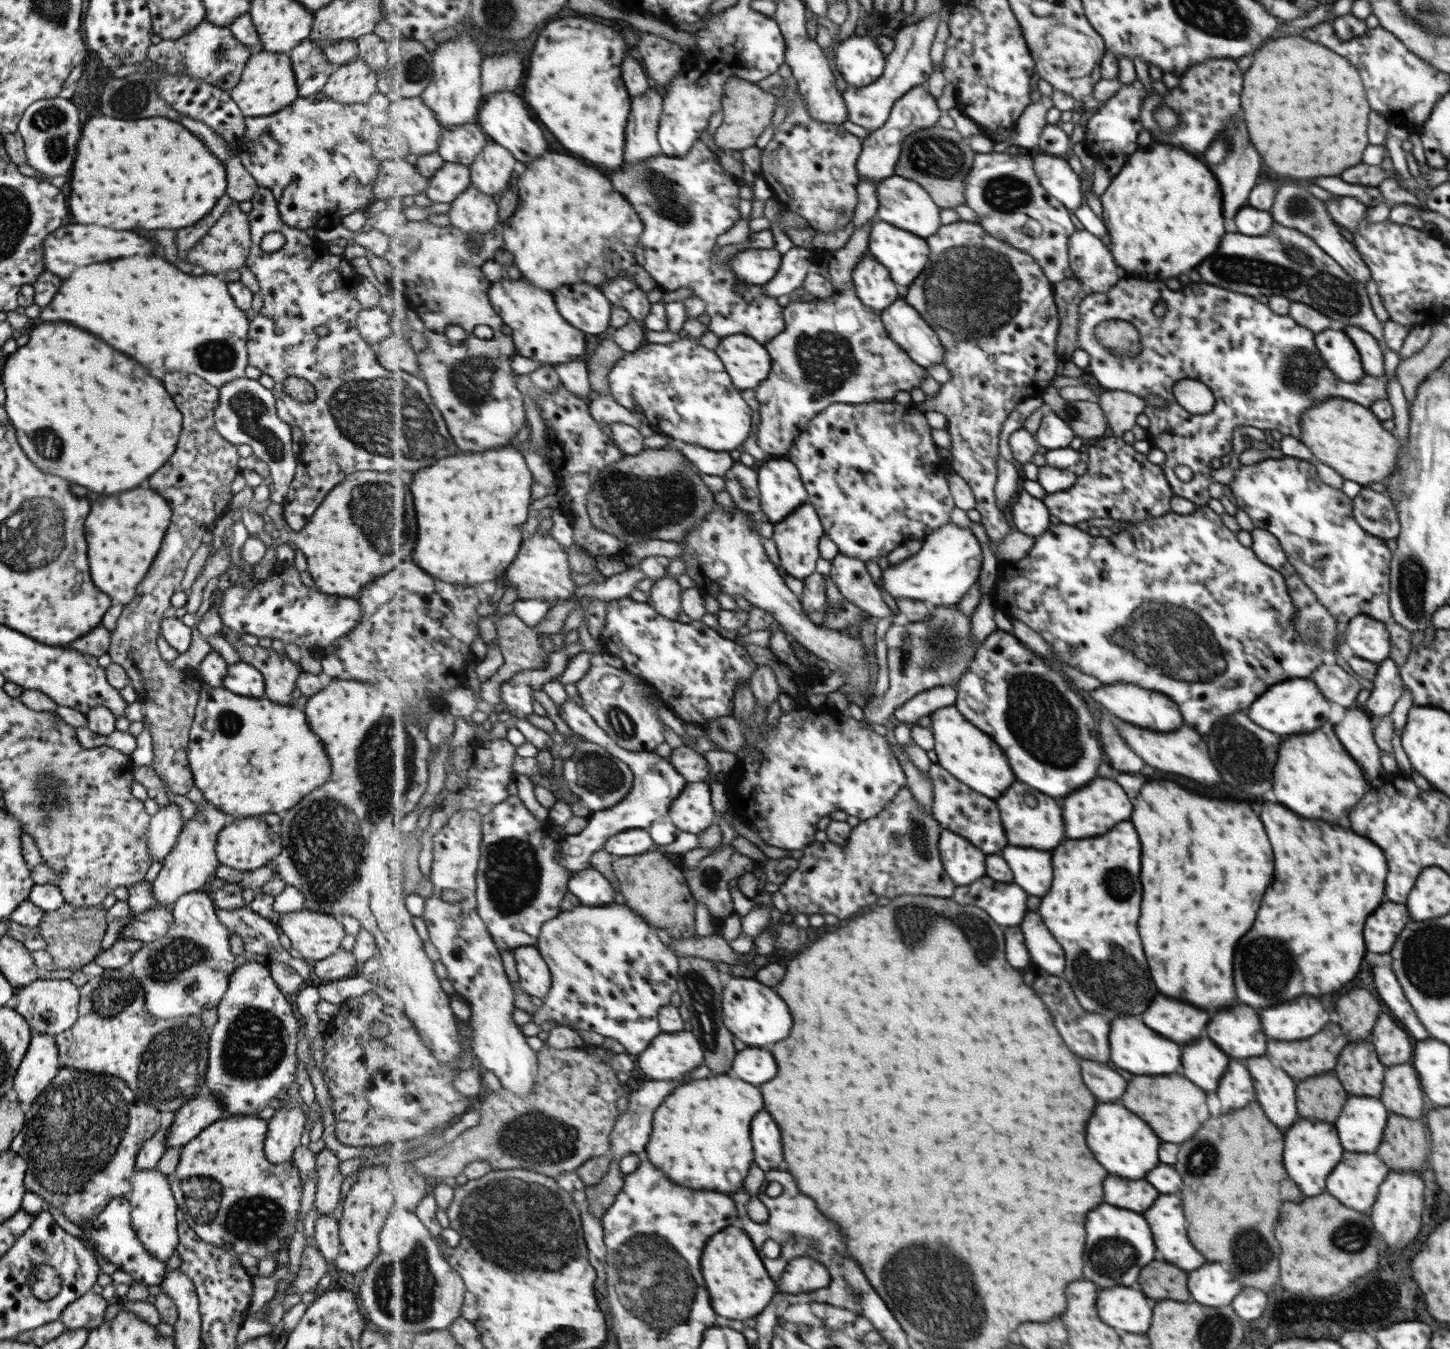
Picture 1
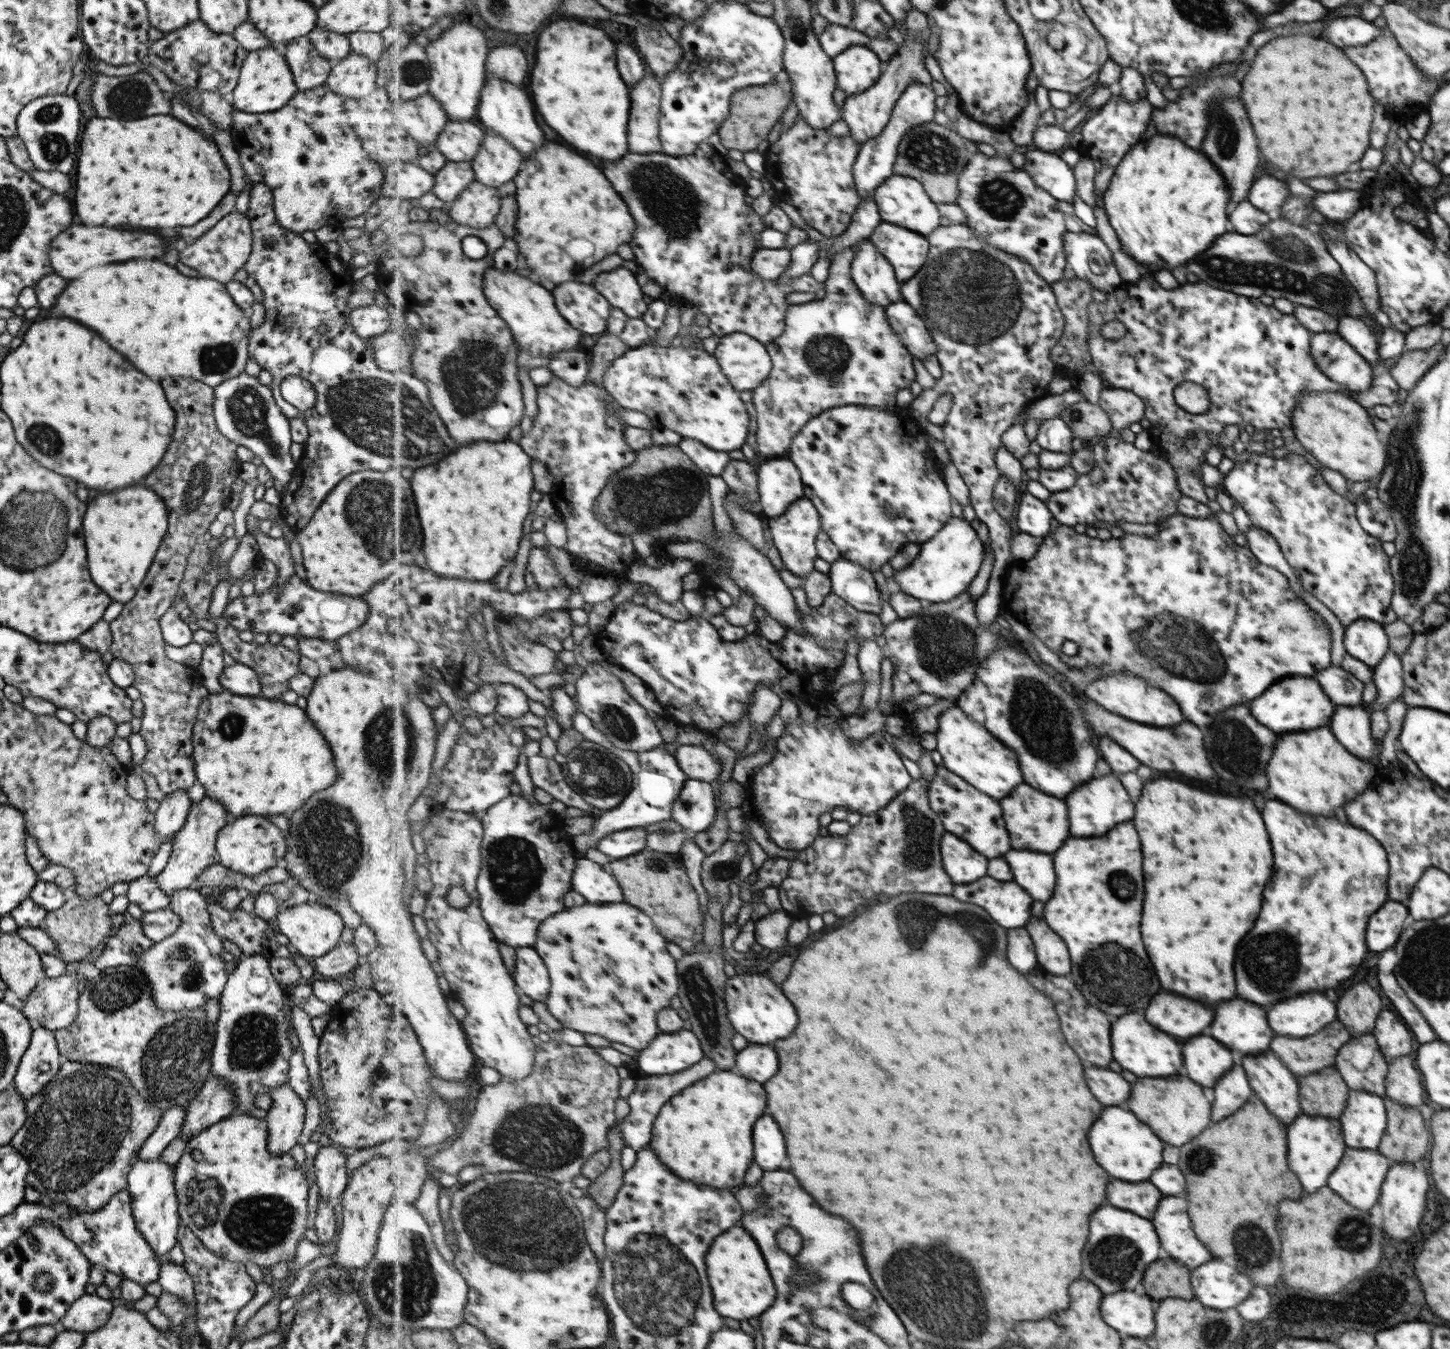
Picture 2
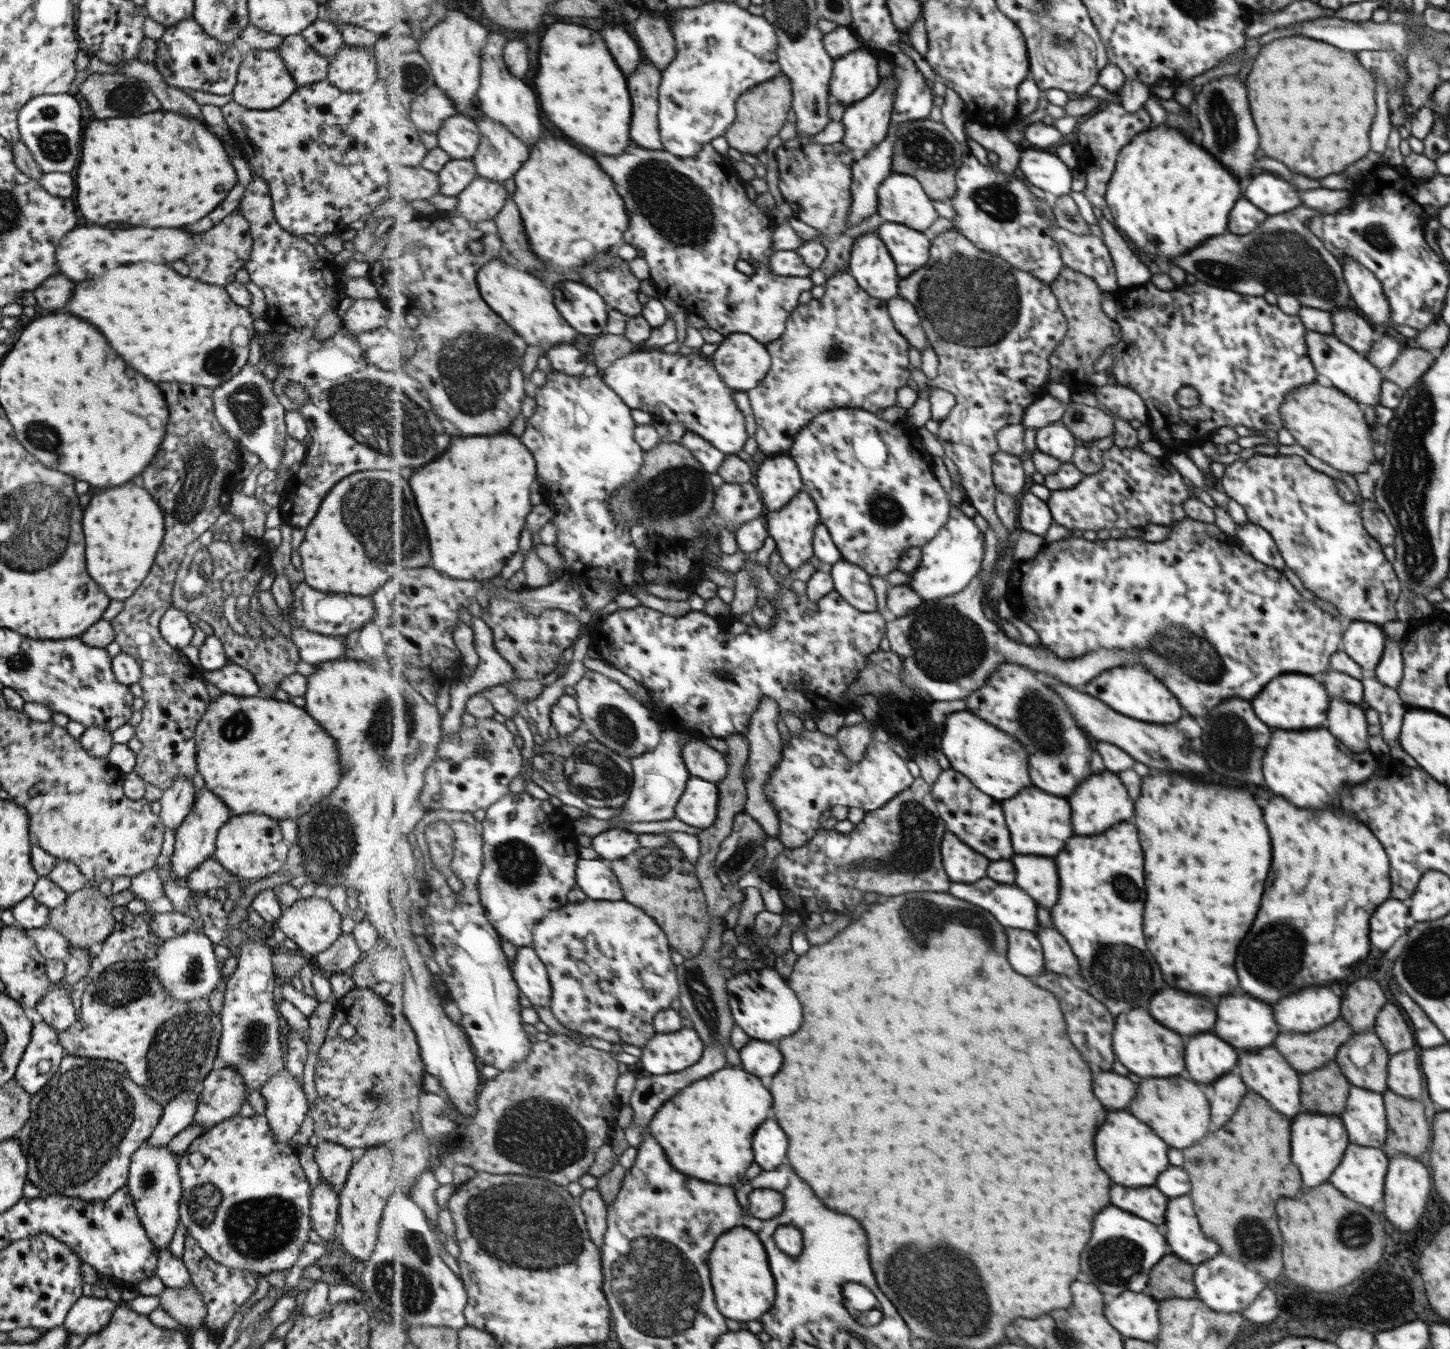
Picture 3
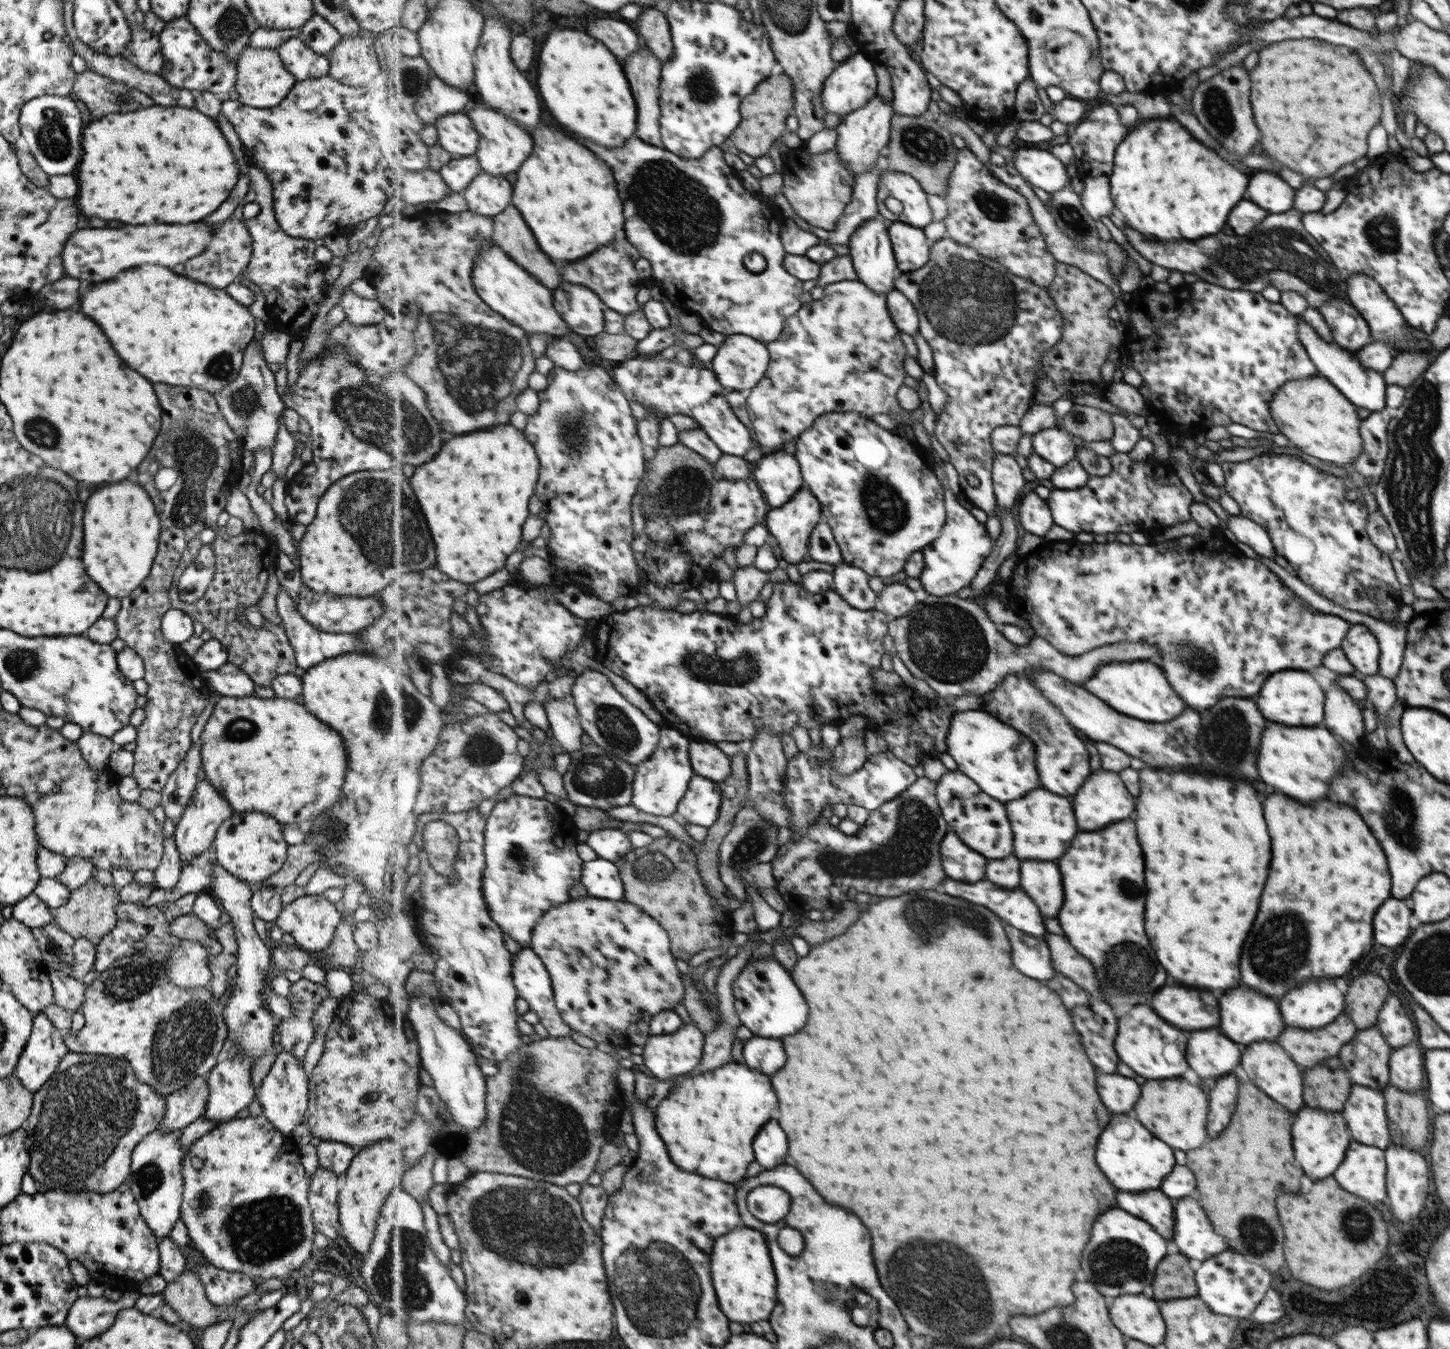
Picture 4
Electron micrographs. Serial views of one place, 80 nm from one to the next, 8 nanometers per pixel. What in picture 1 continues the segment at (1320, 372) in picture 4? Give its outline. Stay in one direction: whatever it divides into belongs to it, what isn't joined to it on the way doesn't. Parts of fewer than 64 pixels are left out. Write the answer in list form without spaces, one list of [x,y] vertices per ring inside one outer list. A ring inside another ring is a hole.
[[[1327,328],[1315,334],[1316,350],[1337,380],[1357,383],[1365,376],[1360,353],[1352,338],[1341,329]]]

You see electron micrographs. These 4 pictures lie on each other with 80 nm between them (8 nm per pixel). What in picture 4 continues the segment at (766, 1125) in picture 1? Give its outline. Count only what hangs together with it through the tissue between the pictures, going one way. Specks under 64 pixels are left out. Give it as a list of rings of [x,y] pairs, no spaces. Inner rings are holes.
[[[777,1120],[769,1122],[769,1126],[761,1130],[761,1138],[757,1138],[755,1142],[755,1150],[757,1162],[763,1164],[765,1168],[775,1168],[785,1162],[789,1154],[789,1140]]]

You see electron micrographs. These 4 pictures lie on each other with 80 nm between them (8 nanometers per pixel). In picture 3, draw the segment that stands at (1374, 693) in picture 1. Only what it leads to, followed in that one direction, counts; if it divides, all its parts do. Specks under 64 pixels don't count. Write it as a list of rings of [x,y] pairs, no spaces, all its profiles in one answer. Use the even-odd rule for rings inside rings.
[[[1385,635],[1384,652],[1375,668],[1375,678],[1389,688],[1396,688],[1402,675],[1402,644]]]

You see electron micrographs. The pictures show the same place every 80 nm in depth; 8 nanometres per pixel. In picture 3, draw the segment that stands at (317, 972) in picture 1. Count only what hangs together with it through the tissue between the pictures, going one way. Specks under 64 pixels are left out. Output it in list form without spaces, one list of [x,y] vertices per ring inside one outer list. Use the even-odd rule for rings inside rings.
[[[341,933],[323,952],[313,956],[313,960],[324,975],[348,973],[350,967],[358,962],[359,953],[353,937]]]

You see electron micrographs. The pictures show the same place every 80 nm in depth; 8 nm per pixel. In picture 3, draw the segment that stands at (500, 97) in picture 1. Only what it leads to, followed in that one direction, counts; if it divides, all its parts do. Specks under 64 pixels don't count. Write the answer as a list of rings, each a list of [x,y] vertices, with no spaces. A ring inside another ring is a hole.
[[[489,32],[488,44],[484,48],[483,65],[481,70],[481,86],[478,93],[480,107],[478,109],[487,118],[491,118],[506,126],[516,137],[526,143],[535,144],[541,136],[543,124],[541,124],[541,110],[537,102],[537,94],[533,88],[529,88],[521,77],[509,71],[504,59],[504,48],[508,40],[501,32]]]

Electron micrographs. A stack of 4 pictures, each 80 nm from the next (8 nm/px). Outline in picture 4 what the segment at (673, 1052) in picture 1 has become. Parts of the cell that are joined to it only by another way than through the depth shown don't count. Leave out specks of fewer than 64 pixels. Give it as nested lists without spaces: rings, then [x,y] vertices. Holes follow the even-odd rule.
[[[695,1022],[673,1034],[653,1035],[643,1047],[645,1066],[662,1081],[691,1072],[705,1054],[705,1033]]]

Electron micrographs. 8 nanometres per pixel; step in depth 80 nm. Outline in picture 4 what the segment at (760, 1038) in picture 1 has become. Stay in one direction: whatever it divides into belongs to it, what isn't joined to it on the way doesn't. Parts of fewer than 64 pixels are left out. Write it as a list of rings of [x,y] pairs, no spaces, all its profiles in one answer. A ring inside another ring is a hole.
[[[775,953],[757,955],[741,971],[733,988],[739,1016],[753,1034],[765,1038],[783,1038],[799,1032],[809,1018],[809,1004],[795,984],[792,972],[776,957]]]

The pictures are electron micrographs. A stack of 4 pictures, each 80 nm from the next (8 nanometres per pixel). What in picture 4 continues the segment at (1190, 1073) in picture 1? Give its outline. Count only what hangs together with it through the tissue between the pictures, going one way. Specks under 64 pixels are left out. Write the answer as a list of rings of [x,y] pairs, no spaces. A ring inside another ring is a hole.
[[[1195,1030],[1189,1038],[1189,1068],[1199,1078],[1223,1076],[1239,1064],[1239,1048],[1217,1030]]]

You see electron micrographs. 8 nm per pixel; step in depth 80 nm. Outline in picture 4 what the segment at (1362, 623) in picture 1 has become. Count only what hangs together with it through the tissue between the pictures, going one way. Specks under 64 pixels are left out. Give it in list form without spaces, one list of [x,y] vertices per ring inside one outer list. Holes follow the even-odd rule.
[[[1350,623],[1340,649],[1351,666],[1361,674],[1376,674],[1379,669],[1380,647],[1377,638],[1364,624]]]

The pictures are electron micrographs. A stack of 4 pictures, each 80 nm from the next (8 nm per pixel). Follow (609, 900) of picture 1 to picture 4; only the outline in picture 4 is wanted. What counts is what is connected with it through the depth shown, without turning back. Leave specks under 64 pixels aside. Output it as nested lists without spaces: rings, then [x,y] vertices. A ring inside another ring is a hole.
[[[605,858],[584,864],[585,878],[582,876],[582,883],[589,889],[591,896],[612,901],[624,900],[625,885],[619,867]]]

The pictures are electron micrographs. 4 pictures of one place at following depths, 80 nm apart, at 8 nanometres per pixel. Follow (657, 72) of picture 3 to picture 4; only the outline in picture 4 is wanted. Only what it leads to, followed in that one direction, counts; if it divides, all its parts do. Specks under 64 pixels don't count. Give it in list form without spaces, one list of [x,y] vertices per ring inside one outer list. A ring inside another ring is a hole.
[[[647,46],[637,49],[637,54],[625,62],[625,72],[637,94],[637,106],[641,106],[641,130],[637,136],[655,146],[664,146],[660,131],[660,84],[664,62]]]

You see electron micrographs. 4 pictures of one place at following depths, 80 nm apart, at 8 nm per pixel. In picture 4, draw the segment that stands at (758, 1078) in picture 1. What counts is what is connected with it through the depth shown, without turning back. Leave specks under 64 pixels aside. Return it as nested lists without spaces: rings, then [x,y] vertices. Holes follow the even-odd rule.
[[[755,1036],[747,1040],[743,1047],[744,1062],[751,1068],[757,1068],[765,1074],[775,1074],[787,1064],[787,1052],[781,1040],[773,1038],[761,1038]]]

